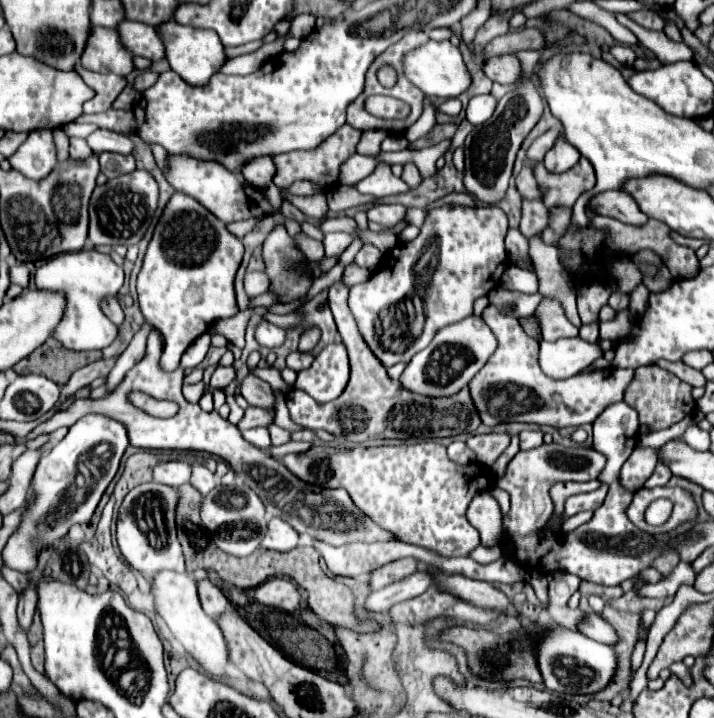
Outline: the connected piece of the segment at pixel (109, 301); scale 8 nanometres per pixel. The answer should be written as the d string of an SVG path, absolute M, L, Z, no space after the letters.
M106 296L100 306L102 306L102 312L104 312L114 324L118 324L118 326L122 324L124 314L122 314L122 306L118 304L118 298L116 298L116 296Z

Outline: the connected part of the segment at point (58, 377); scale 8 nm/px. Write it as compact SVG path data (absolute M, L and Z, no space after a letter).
M48 338L40 348L36 348L36 352L20 360L12 370L16 374L28 374L28 372L44 374L56 384L64 386L78 368L84 368L90 362L96 362L100 358L102 358L102 352L68 350L56 338Z

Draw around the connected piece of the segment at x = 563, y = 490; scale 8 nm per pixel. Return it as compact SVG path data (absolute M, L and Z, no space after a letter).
M598 479L588 480L588 482L558 482L558 484L550 490L550 496L552 496L552 502L554 502L554 516L558 516L558 518L564 516L564 502L566 502L568 496L598 490L600 484L602 484L602 482Z

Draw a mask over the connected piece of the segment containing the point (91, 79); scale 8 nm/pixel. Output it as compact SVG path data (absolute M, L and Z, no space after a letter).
M76 64L76 72L82 76L82 80L84 80L90 88L96 90L96 96L84 104L84 112L88 112L88 114L110 110L112 104L114 104L114 100L118 98L118 94L120 94L120 92L124 90L124 86L128 84L124 76L92 72L92 70L82 68L80 64Z

